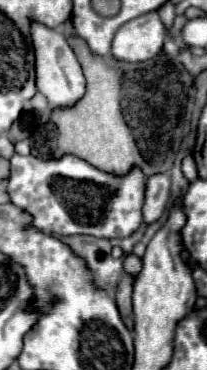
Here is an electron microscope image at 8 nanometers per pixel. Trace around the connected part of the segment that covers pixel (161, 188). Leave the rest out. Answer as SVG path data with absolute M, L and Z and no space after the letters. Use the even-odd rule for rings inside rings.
M169 174L149 176L147 188L145 188L143 222L147 222L147 224L157 222L167 208L169 196L171 196L171 178L169 178Z

